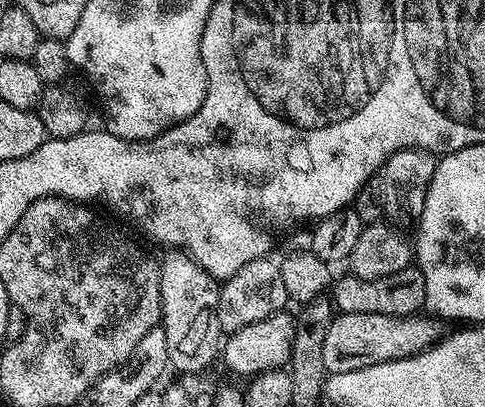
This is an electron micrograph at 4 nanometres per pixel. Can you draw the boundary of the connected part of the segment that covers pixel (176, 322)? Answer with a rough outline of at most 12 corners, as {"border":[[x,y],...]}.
{"border":[[187,253],[159,263],[169,367],[201,371],[219,355],[218,280]]}

